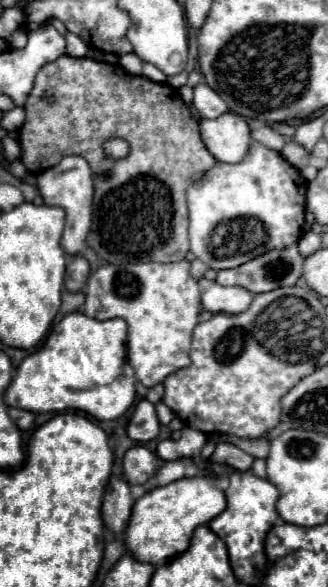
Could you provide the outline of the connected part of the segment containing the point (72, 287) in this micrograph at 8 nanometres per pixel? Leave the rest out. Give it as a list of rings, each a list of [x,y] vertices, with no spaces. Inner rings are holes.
[[[68,255],[68,271],[66,271],[66,289],[70,293],[78,293],[84,289],[86,279],[90,275],[90,265],[82,255]]]

